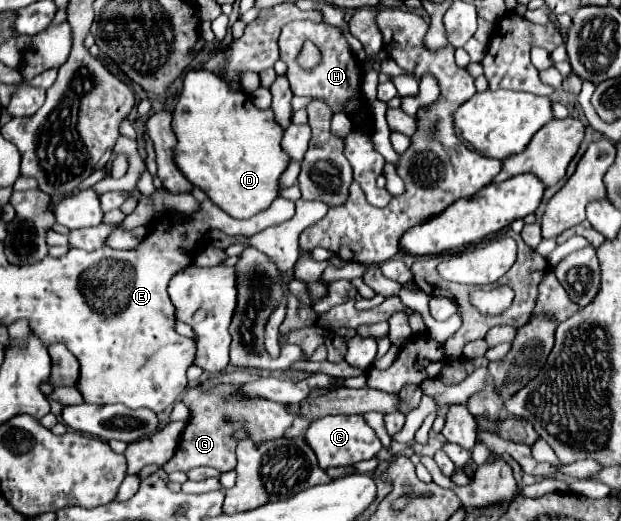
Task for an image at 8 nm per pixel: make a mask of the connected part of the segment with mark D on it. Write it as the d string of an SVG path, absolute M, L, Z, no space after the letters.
M203 69L189 71L171 127L177 137L175 165L231 217L249 219L277 197L279 175L287 169L291 157L283 153L283 129L275 123L271 109L257 109L249 93L231 89Z

